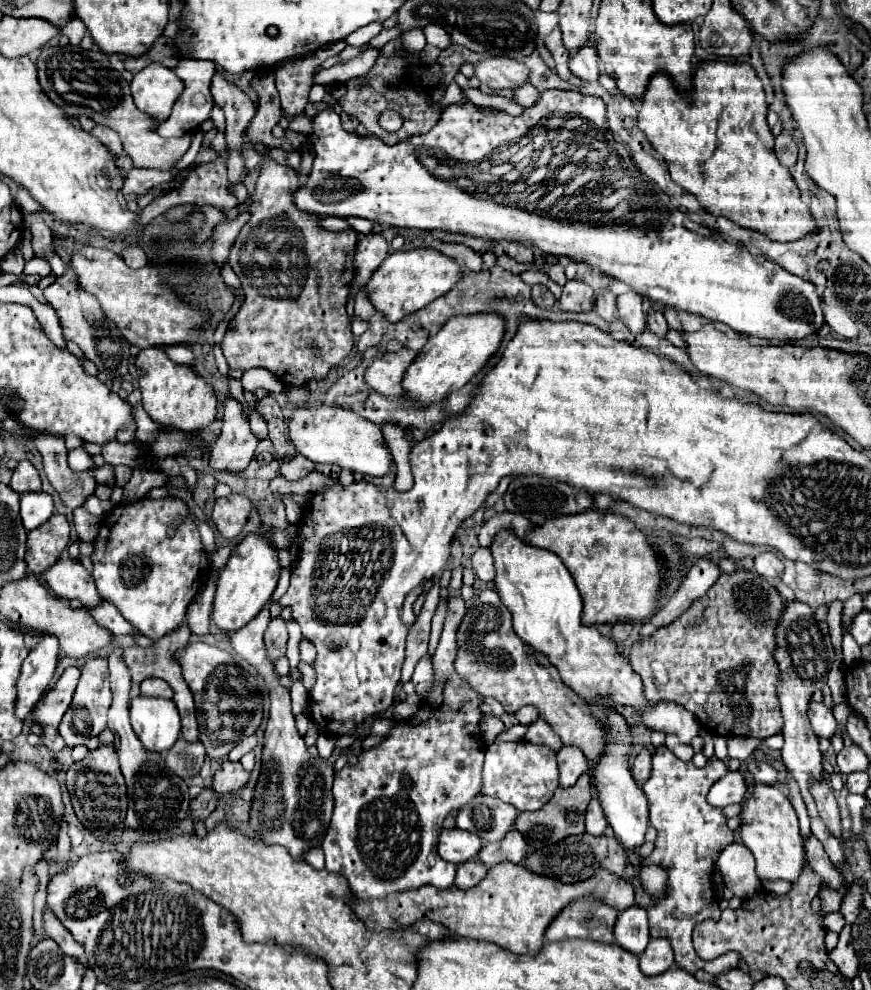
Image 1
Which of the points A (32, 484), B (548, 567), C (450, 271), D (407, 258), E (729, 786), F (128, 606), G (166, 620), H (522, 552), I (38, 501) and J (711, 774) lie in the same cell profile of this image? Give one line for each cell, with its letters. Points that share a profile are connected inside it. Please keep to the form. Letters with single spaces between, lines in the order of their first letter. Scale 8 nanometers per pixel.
A
B H
C D
E
F G
I
J

